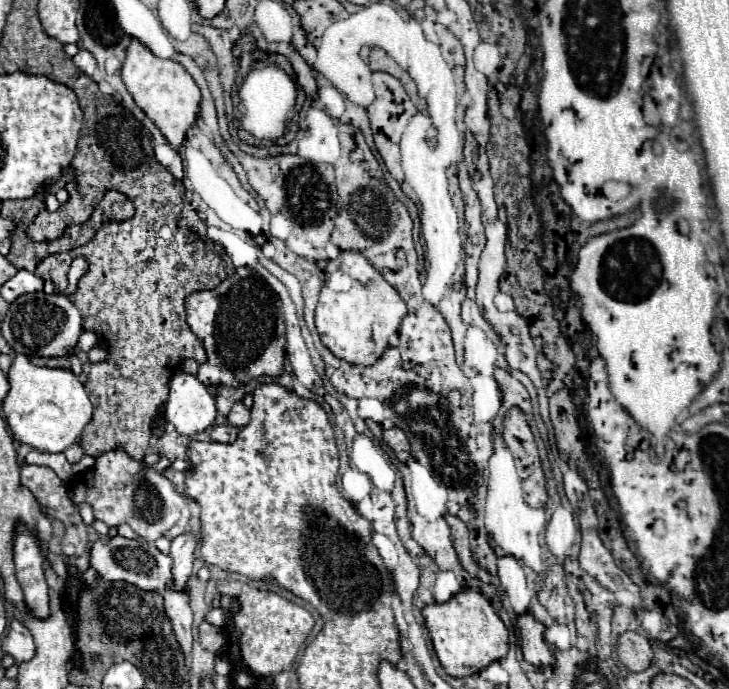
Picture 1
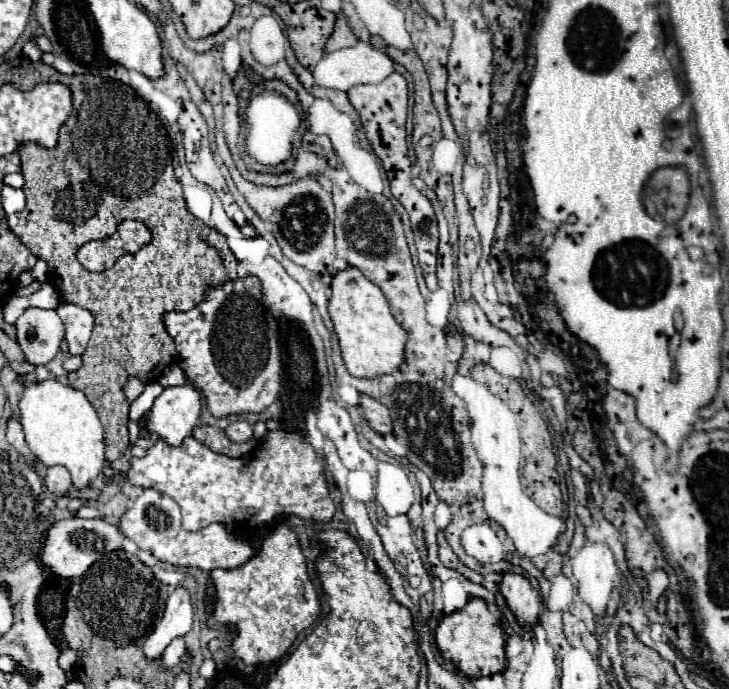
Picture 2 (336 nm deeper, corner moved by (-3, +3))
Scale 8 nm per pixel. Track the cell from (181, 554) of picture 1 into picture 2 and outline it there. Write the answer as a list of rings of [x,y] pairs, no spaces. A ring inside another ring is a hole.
[[[177,588],[165,606],[163,618],[157,622],[155,630],[143,644],[143,652],[149,660],[157,660],[163,656],[165,648],[179,636],[185,636],[193,624],[193,608],[189,602],[189,592],[185,588]]]

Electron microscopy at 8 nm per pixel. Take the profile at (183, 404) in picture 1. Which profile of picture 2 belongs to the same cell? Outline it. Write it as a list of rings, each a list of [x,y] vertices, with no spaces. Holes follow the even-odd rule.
[[[169,386],[155,398],[147,416],[147,428],[167,444],[179,446],[199,424],[199,414],[201,394],[195,386]]]

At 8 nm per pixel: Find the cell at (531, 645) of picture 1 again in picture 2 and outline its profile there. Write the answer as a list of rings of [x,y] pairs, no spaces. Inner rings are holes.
[[[503,572],[501,582],[497,584],[499,592],[507,600],[507,606],[517,616],[519,624],[525,630],[531,630],[539,620],[541,598],[539,592],[529,584],[529,580],[515,572]]]

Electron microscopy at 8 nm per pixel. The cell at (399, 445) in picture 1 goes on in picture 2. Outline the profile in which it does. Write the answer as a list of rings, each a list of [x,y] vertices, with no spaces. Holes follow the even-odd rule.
[[[361,394],[359,398],[359,406],[363,408],[363,414],[367,418],[367,422],[371,424],[371,428],[379,434],[389,434],[393,430],[393,422],[391,422],[391,414],[387,410],[387,406],[383,406],[381,402],[373,400],[367,394]]]

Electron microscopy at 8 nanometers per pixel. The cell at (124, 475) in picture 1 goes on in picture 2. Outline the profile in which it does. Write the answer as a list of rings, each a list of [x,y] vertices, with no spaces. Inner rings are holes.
[[[147,488],[135,500],[135,506],[121,516],[121,532],[141,550],[149,550],[157,560],[181,568],[199,568],[205,572],[211,572],[215,568],[233,570],[253,556],[251,546],[245,540],[233,536],[223,524],[209,524],[197,532],[183,530],[181,510],[177,502],[153,488]]]

